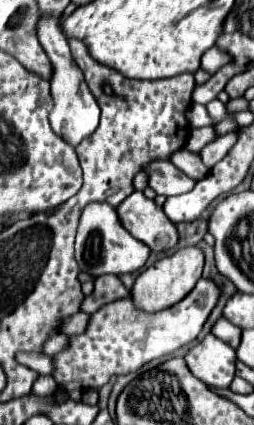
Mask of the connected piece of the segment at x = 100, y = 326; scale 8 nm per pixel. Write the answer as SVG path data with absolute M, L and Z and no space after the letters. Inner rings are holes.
M201 278L197 286L179 304L157 314L141 314L141 310L133 306L131 298L111 302L93 314L87 330L79 336L73 336L67 350L53 358L53 378L57 380L63 392L71 392L75 388L99 388L107 384L111 376L135 372L151 360L169 356L177 352L181 346L191 344L199 336L219 296L219 284L211 278Z

